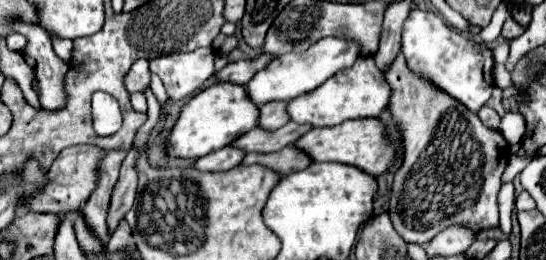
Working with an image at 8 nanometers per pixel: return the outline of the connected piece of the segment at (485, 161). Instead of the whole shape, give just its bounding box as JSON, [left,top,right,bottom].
[387,52,509,244]

